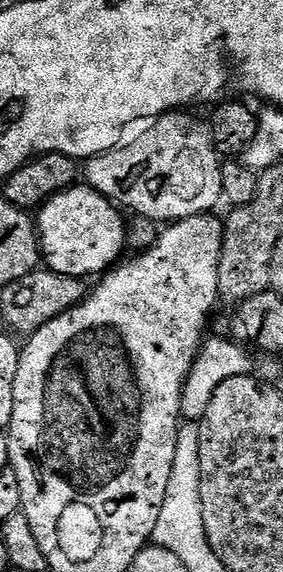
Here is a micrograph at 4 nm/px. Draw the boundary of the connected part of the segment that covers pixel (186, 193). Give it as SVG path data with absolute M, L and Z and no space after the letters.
M169 113L153 119L133 143L125 142L111 151L92 156L82 167L83 178L84 175L88 178L85 179L87 186L111 199L113 204L129 207L130 212L154 219L160 225L171 225L195 215L215 212L216 202L221 202L224 190L220 180L222 159L216 154L209 124L199 123L194 116L184 114L188 113Z

